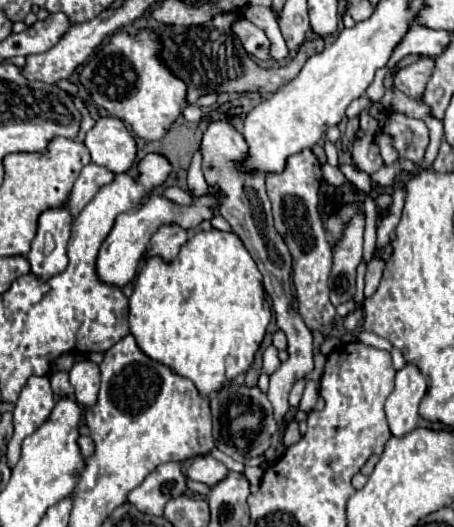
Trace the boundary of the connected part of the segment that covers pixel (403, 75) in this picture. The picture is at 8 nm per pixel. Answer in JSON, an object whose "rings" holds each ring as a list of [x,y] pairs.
{"rings":[[[420,58],[412,66],[406,66],[394,74],[394,86],[400,88],[410,98],[420,98],[424,92],[424,86],[434,70],[432,58]]]}

